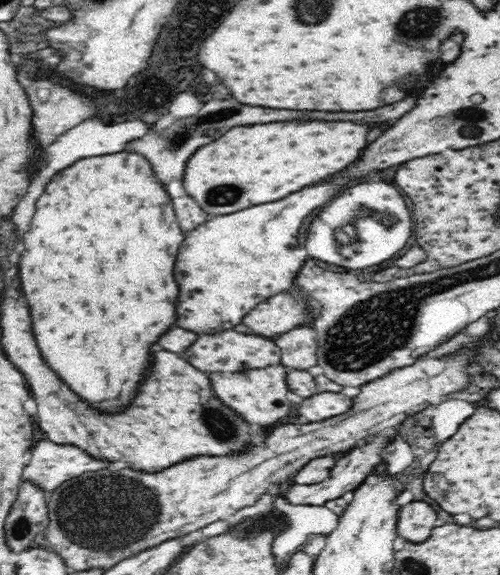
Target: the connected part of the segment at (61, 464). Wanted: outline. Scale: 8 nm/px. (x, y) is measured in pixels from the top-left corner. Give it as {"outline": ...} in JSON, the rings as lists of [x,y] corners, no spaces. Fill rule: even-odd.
{"outline":[[[45,435],[37,438],[27,457],[29,463],[24,467],[23,480],[28,478],[47,493],[54,490],[54,488],[58,488],[62,482],[74,478],[74,476],[80,476],[84,472],[106,468],[114,463],[109,460],[93,458],[93,456],[90,456],[82,448],[78,448],[75,444],[70,444],[69,442],[66,442],[66,444],[52,442]]]}

